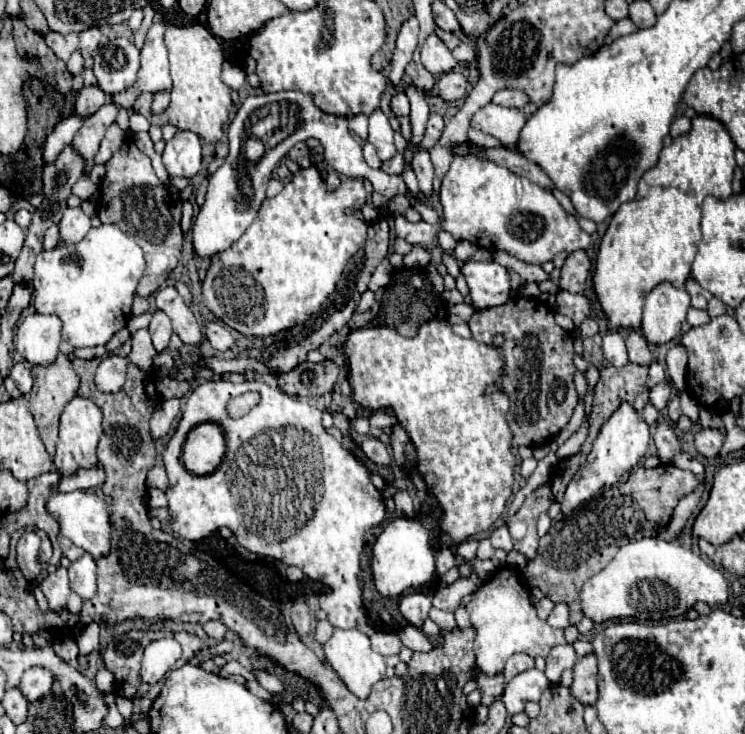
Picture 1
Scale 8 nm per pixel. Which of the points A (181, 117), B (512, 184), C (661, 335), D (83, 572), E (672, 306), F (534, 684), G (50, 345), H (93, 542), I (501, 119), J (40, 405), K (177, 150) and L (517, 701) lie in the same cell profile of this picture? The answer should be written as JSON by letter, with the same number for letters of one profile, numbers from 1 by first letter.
{"A":1,"B":2,"C":3,"D":4,"E":3,"F":5,"G":6,"H":7,"I":8,"J":9,"K":10,"L":5}

